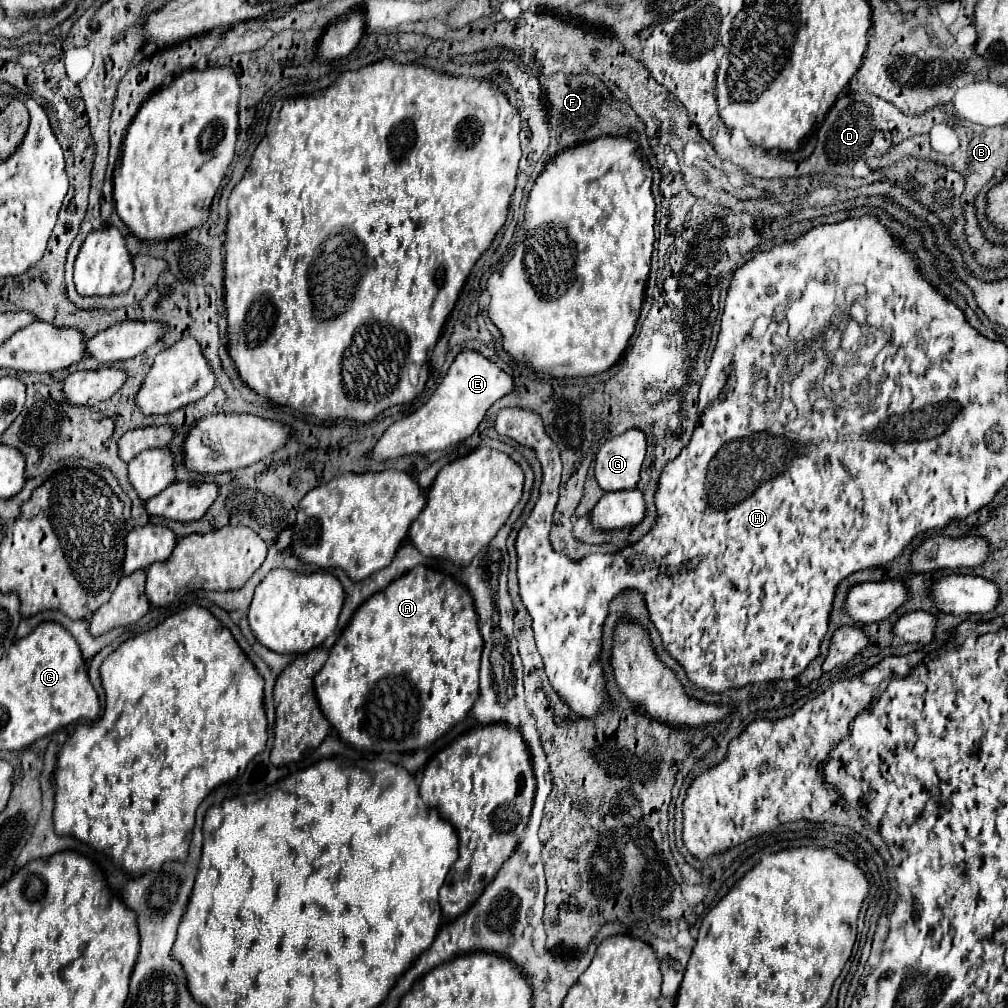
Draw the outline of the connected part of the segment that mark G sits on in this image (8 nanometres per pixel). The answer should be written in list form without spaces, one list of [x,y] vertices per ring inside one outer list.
[[[627,430],[607,440],[597,452],[597,482],[605,492],[635,488],[645,458],[645,434]]]

